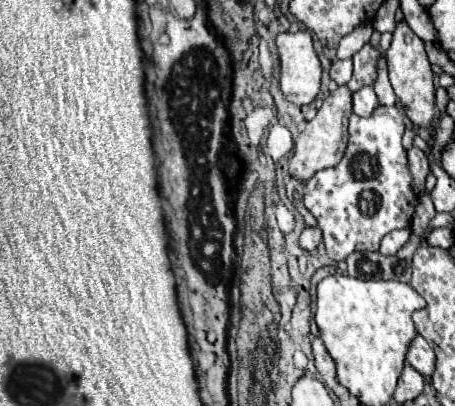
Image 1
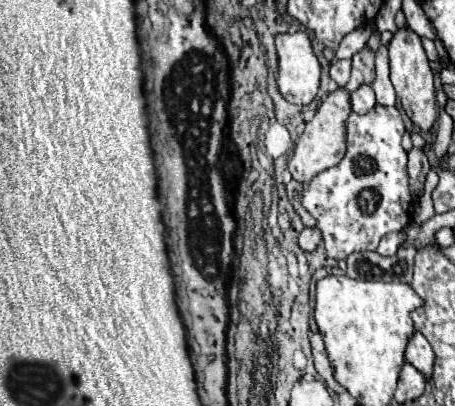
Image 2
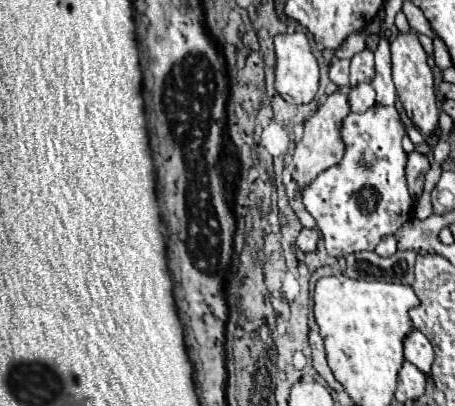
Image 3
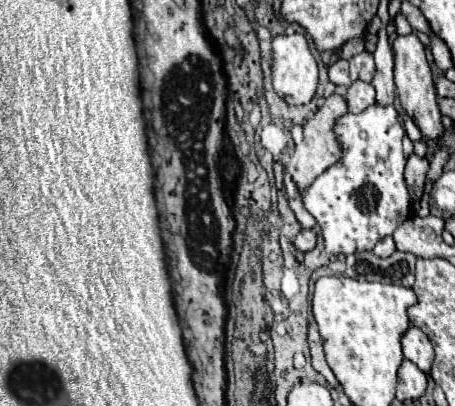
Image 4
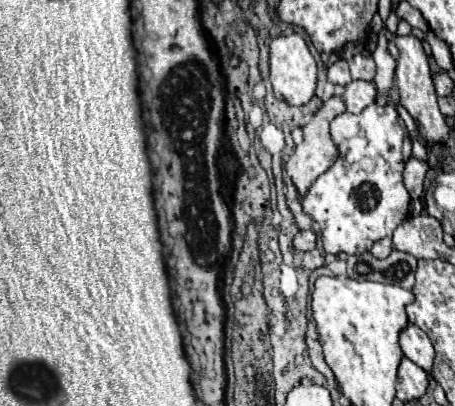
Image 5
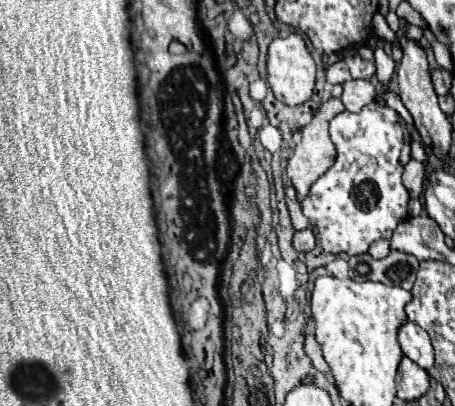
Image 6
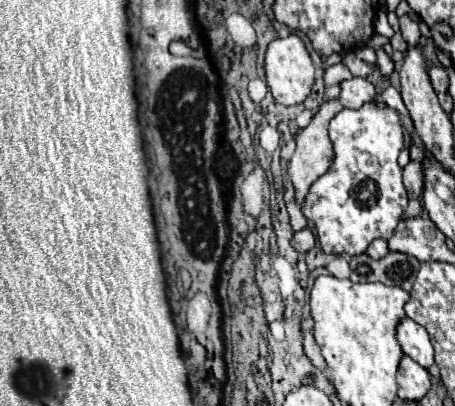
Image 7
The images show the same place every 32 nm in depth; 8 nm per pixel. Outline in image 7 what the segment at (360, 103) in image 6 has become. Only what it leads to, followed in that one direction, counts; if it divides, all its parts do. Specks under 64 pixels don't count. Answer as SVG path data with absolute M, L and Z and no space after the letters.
M350 78L344 80L340 84L342 92L340 92L340 102L344 104L344 108L350 110L358 110L362 104L372 102L376 96L376 90L372 86L372 82L368 82L366 78Z

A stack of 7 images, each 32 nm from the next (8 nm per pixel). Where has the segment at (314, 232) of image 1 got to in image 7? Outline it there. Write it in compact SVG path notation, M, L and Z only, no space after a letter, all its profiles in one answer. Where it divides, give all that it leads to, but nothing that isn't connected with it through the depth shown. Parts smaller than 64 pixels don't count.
M308 228L296 232L294 238L292 238L292 246L294 246L296 252L308 252L308 250L312 250L314 248L314 242L316 242L314 240L314 234Z

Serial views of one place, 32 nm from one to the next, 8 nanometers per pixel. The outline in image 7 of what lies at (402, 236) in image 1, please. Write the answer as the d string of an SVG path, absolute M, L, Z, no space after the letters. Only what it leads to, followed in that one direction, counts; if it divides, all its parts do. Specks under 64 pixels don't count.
M374 240L370 246L368 246L368 256L370 258L374 258L374 260L380 260L380 258L384 258L386 254L388 254L390 250L388 250L388 242L386 240Z

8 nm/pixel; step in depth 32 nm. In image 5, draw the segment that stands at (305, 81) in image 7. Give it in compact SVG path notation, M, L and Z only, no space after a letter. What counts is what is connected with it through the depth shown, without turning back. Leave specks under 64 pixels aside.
M300 34L290 36L278 36L270 44L270 82L274 88L274 94L292 106L308 104L316 90L316 60L308 50L306 40Z

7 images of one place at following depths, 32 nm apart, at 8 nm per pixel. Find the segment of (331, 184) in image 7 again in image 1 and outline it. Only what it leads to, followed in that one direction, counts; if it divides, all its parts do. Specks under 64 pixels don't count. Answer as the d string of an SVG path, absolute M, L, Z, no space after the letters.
M378 106L368 118L350 118L350 140L344 158L334 168L306 180L304 206L318 220L326 254L340 262L358 250L378 250L382 238L396 228L410 228L416 206L412 174L402 146L406 122L396 106Z

